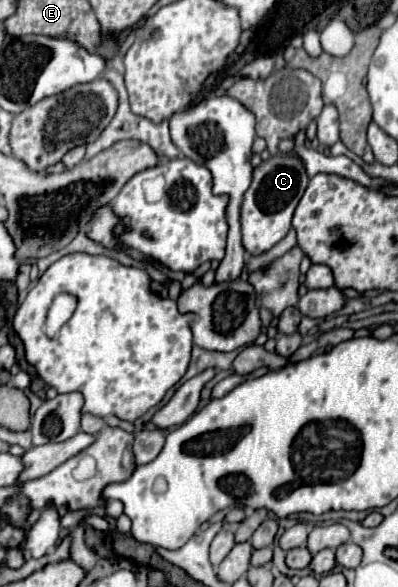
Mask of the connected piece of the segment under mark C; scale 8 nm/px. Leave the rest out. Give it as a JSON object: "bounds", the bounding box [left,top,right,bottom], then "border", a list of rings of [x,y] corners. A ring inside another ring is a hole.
{"bounds":[241,154,307,256],"border":[[[277,154],[265,160],[259,168],[253,170],[253,182],[245,192],[245,200],[241,206],[241,230],[243,230],[243,246],[249,254],[257,256],[273,248],[291,228],[293,210],[307,188],[307,174],[299,158],[291,154]]]}

